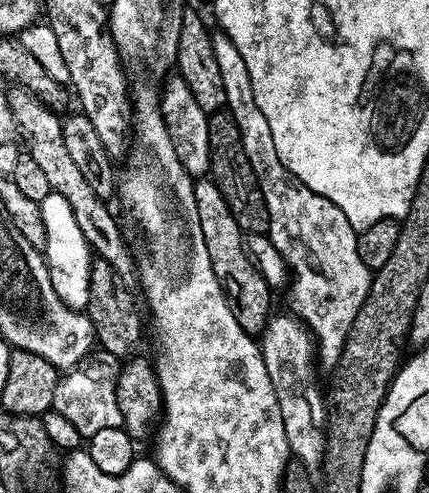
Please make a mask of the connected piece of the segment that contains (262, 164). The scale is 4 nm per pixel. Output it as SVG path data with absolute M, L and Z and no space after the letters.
M221 31L211 32L212 51L216 51L216 64L220 66L220 75L224 79L225 108L236 119L236 127L240 127L240 139L244 143L244 155L248 155L248 163L256 175L258 185L268 207L270 216L270 241L280 251L289 273L288 290L290 289L289 312L293 313L307 329L316 342L316 361L326 371L333 370L338 364L344 343L348 339L348 331L364 303L370 290L372 270L360 259L358 250L358 233L348 223L344 211L332 203L332 199L324 199L324 195L316 195L308 186L302 185L284 167L280 155L276 155L276 143L272 143L272 127L268 127L268 119L264 119L260 107L256 107L256 95L252 95L252 79L248 79L248 66L240 51L236 51L236 43L228 39Z

